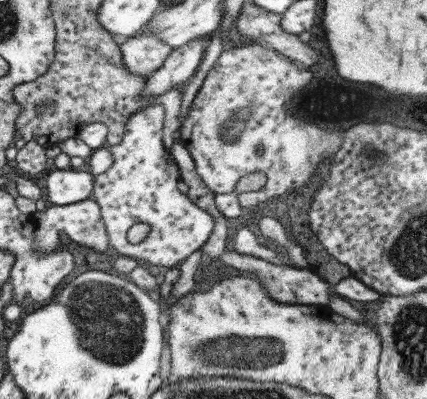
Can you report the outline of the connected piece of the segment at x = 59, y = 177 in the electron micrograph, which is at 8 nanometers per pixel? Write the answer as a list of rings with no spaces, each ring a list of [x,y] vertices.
[[[56,169],[41,184],[48,204],[62,205],[92,198],[93,175],[85,171]]]

